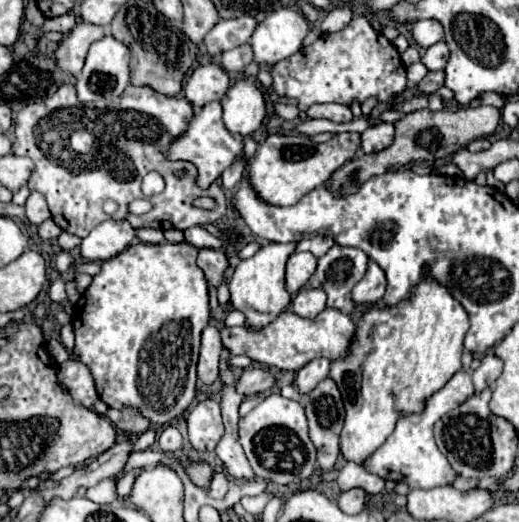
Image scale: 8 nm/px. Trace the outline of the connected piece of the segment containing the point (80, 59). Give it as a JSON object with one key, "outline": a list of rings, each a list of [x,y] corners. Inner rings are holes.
{"outline":[[[77,21],[73,31],[69,31],[65,35],[65,39],[59,43],[59,49],[55,51],[57,65],[71,75],[79,75],[91,43],[95,43],[103,37],[105,37],[103,27],[97,27],[97,25],[85,23],[85,21]]]}

